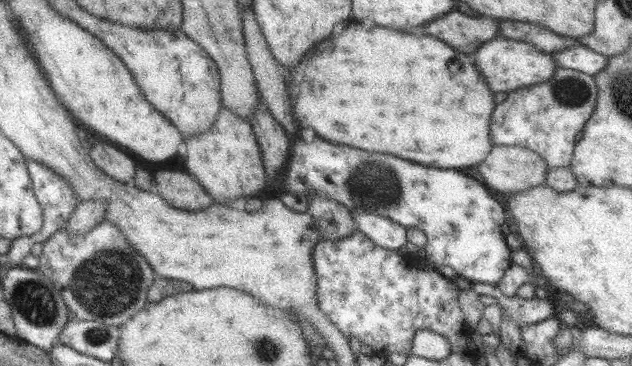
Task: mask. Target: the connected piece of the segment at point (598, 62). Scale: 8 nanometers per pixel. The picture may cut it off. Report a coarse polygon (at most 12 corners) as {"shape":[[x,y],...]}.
{"shape":[[584,44],[552,54],[558,68],[595,76],[609,56]]}

